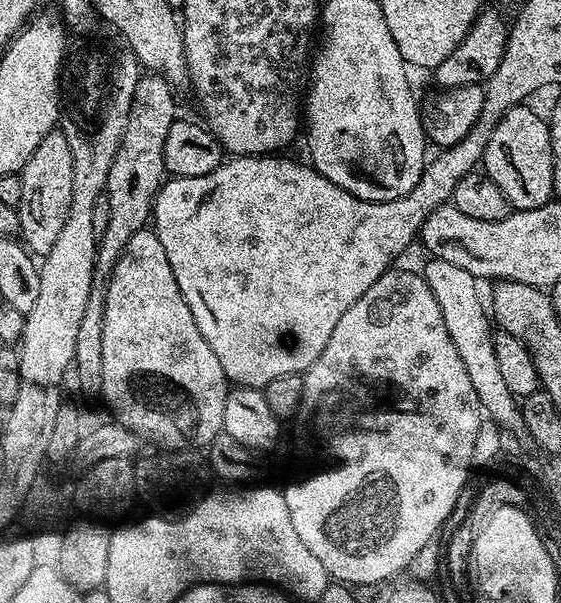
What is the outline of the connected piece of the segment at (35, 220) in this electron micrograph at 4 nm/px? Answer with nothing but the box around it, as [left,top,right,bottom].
[16,131,72,255]

